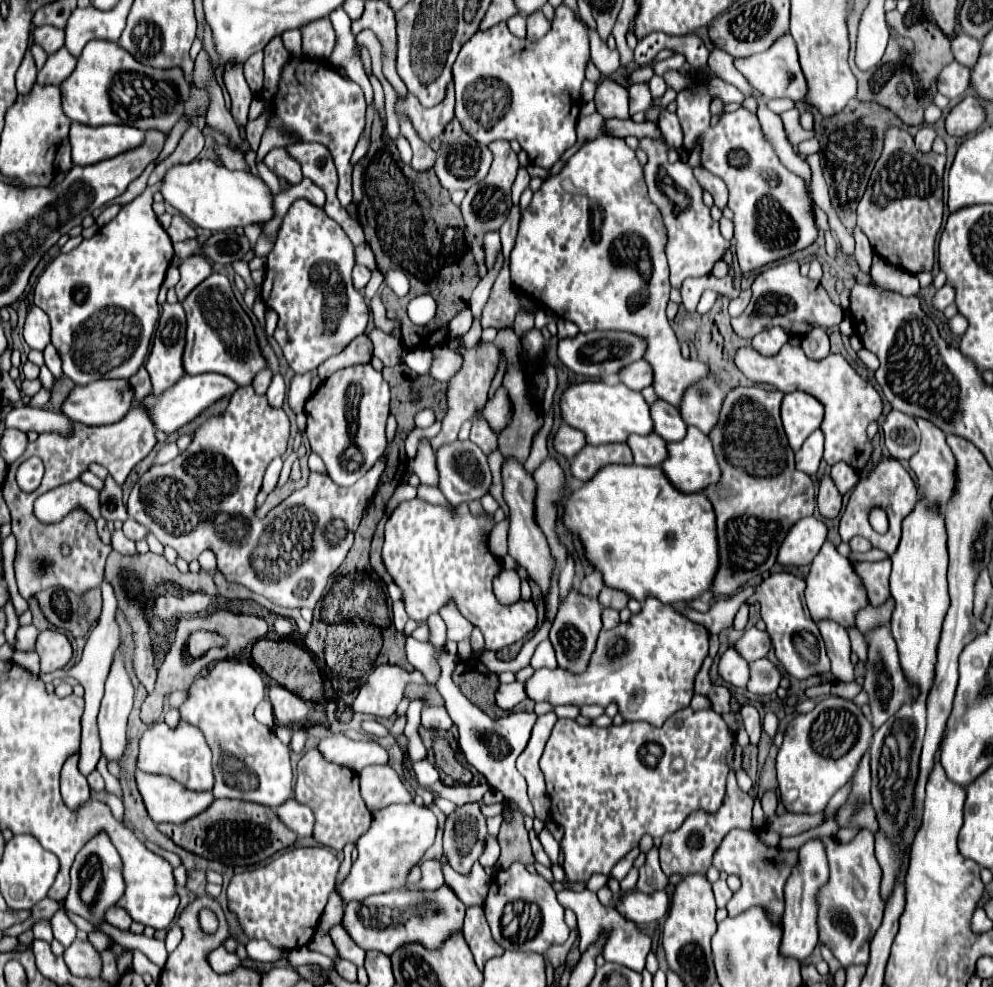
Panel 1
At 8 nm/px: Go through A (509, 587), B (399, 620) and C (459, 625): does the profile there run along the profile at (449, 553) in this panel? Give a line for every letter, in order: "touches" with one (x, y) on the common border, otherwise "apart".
A: touches (497, 597)
B: touches (405, 608)
C: touches (458, 609)

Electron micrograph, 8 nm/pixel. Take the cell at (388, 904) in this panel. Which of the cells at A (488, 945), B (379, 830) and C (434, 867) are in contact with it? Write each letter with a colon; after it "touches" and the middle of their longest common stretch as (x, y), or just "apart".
A: touches (463, 919)
B: touches (374, 894)
C: touches (428, 889)

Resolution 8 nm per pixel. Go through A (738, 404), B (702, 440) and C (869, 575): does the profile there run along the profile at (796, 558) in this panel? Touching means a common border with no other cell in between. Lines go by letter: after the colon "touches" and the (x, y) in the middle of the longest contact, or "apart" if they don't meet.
A: touches (789, 533)
B: apart
C: apart

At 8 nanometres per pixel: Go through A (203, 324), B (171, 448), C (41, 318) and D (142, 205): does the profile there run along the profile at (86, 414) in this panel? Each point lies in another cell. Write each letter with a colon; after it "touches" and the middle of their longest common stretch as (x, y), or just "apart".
A: apart
B: apart
C: apart
D: touches (101, 379)

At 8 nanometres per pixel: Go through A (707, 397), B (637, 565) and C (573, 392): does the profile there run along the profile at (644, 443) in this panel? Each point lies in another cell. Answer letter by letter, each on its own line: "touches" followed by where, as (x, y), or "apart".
A: apart
B: touches (646, 466)
C: touches (639, 434)

